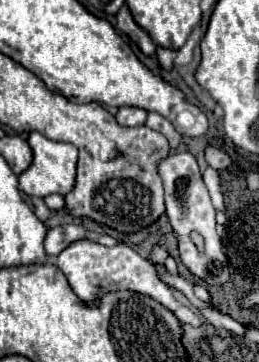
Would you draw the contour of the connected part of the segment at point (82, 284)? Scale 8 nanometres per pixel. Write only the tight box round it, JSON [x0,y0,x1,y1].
[56,240,202,326]

